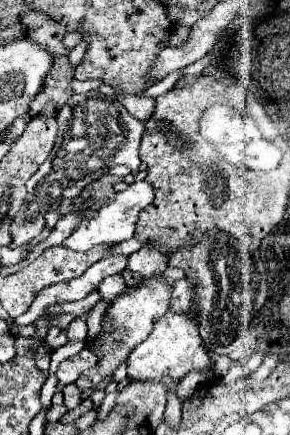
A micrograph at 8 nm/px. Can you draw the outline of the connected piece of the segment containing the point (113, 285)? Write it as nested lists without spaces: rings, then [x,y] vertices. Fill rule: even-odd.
[[[117,273],[106,277],[98,286],[97,291],[101,294],[102,300],[112,303],[125,287],[126,284],[122,275]]]

